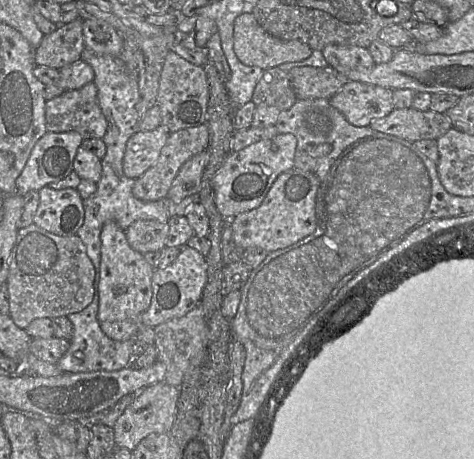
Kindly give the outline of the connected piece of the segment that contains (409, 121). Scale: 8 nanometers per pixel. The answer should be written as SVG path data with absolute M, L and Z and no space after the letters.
M410 107L394 108L387 116L374 120L369 127L414 143L420 140L437 140L452 128L452 125L445 114L430 110L419 111Z

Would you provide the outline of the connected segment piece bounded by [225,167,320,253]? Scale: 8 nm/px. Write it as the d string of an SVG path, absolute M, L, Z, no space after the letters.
M295 167L280 174L268 190L261 205L248 212L240 213L233 219L225 219L230 223L235 244L241 248L258 247L266 252L274 252L286 248L312 234L317 227L315 202L320 186L318 177L309 171L302 171Z

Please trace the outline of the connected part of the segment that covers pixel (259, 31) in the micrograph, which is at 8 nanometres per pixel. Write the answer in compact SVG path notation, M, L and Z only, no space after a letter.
M243 13L235 20L234 52L244 65L267 70L303 61L310 57L312 51L300 41L283 41L271 36L260 26L253 13Z

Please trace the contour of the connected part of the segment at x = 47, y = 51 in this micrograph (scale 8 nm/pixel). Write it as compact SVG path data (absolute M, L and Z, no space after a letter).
M78 18L44 35L39 46L34 50L34 63L61 69L82 57L85 48L83 38L83 19Z

